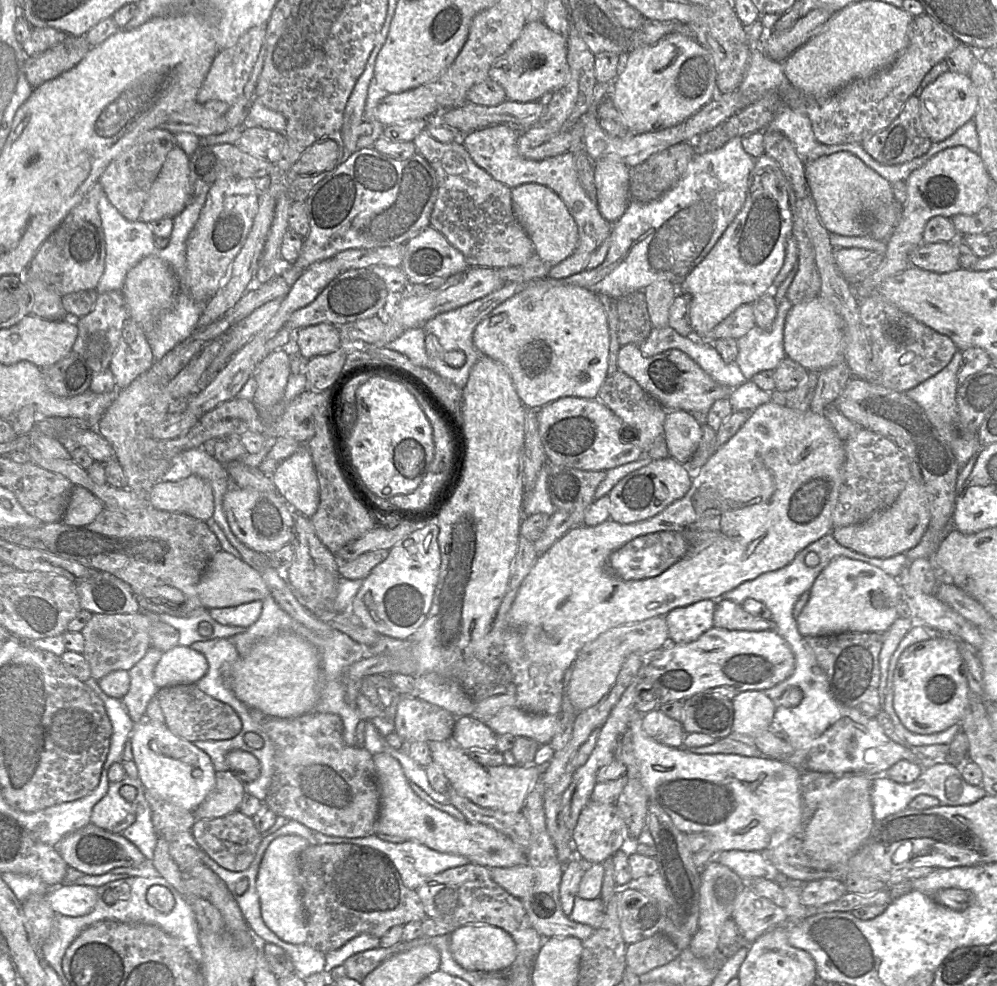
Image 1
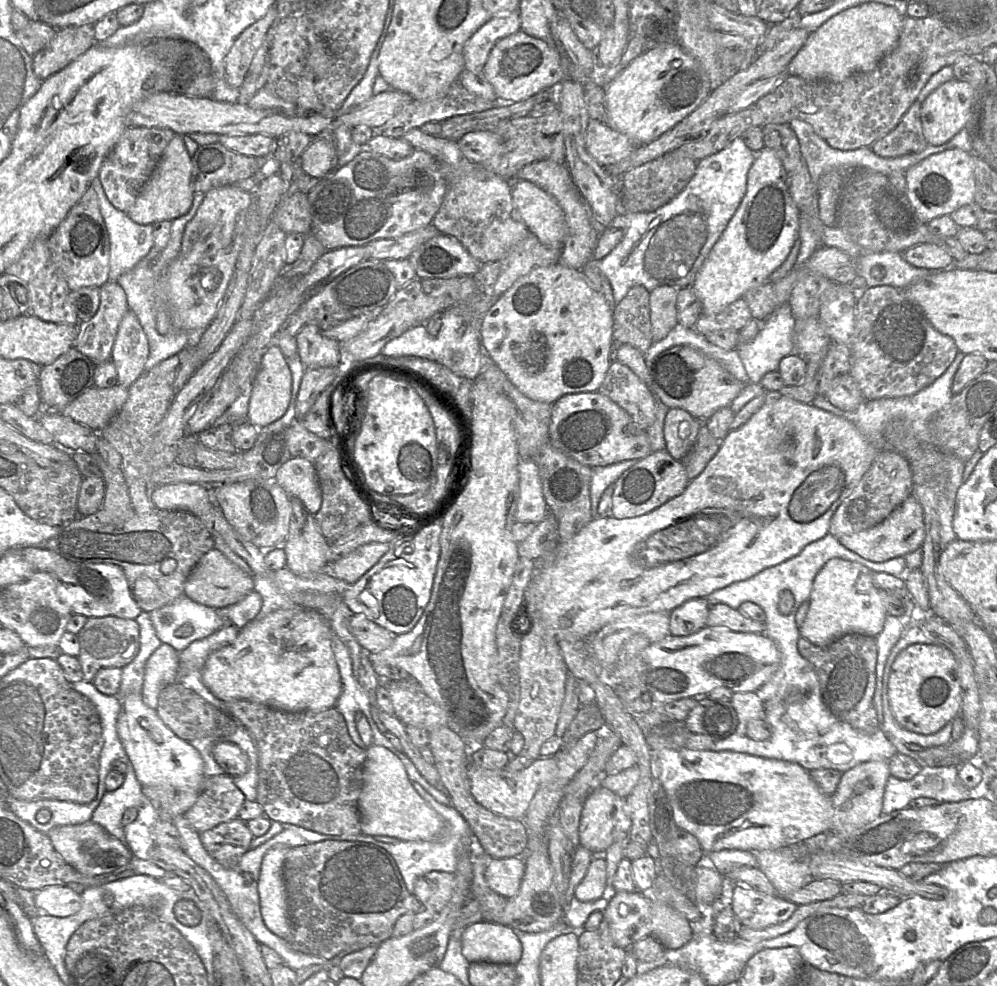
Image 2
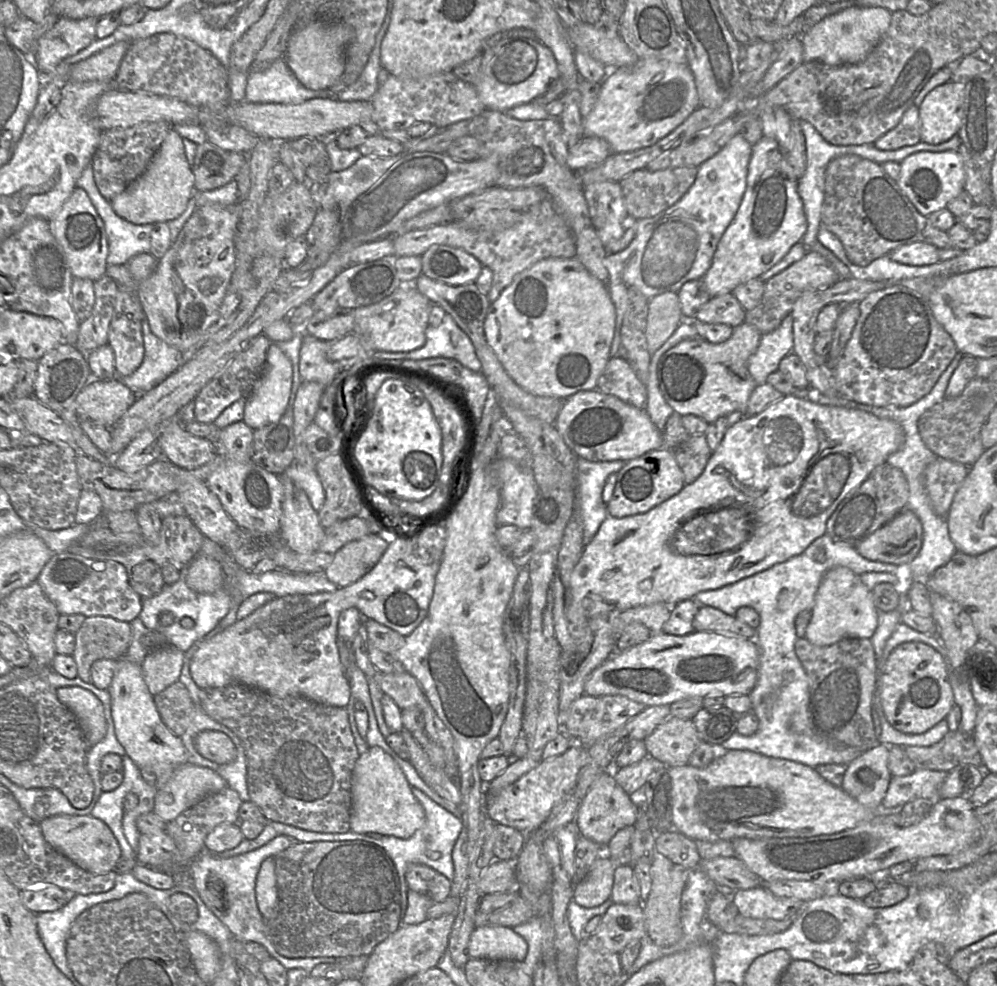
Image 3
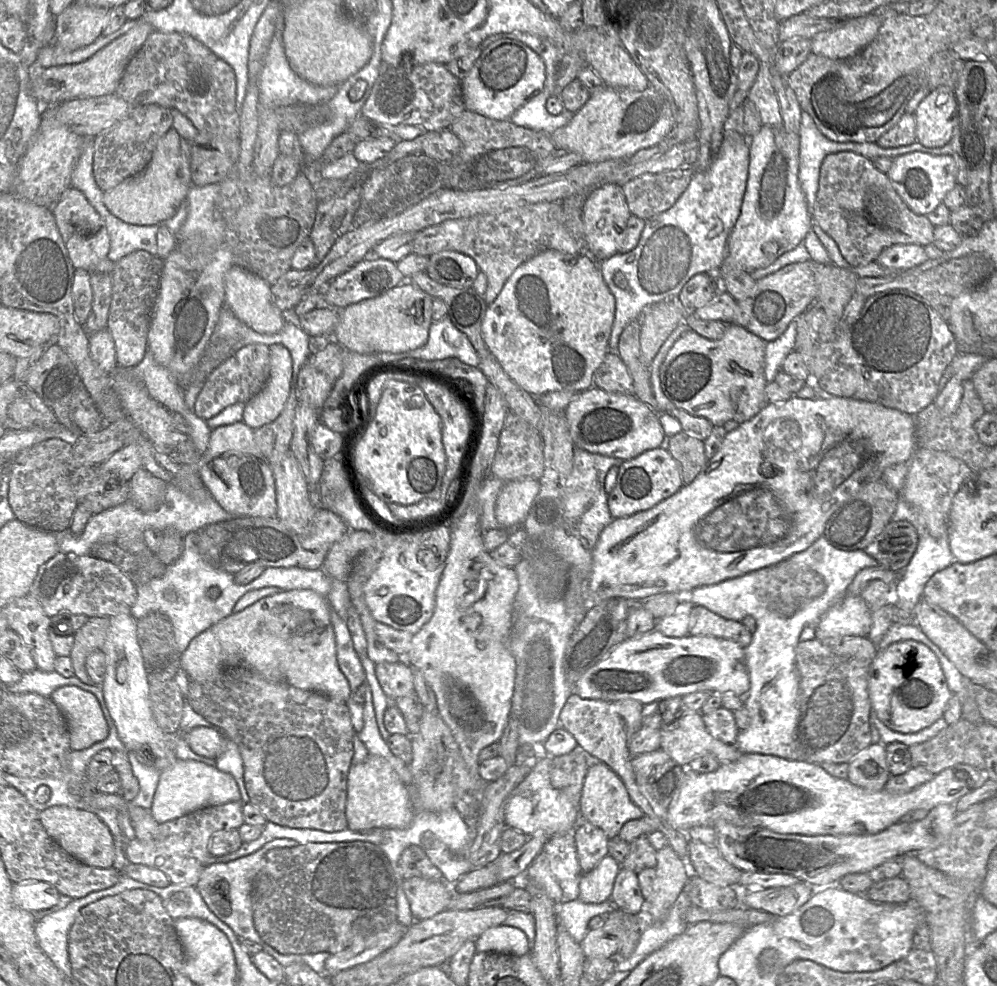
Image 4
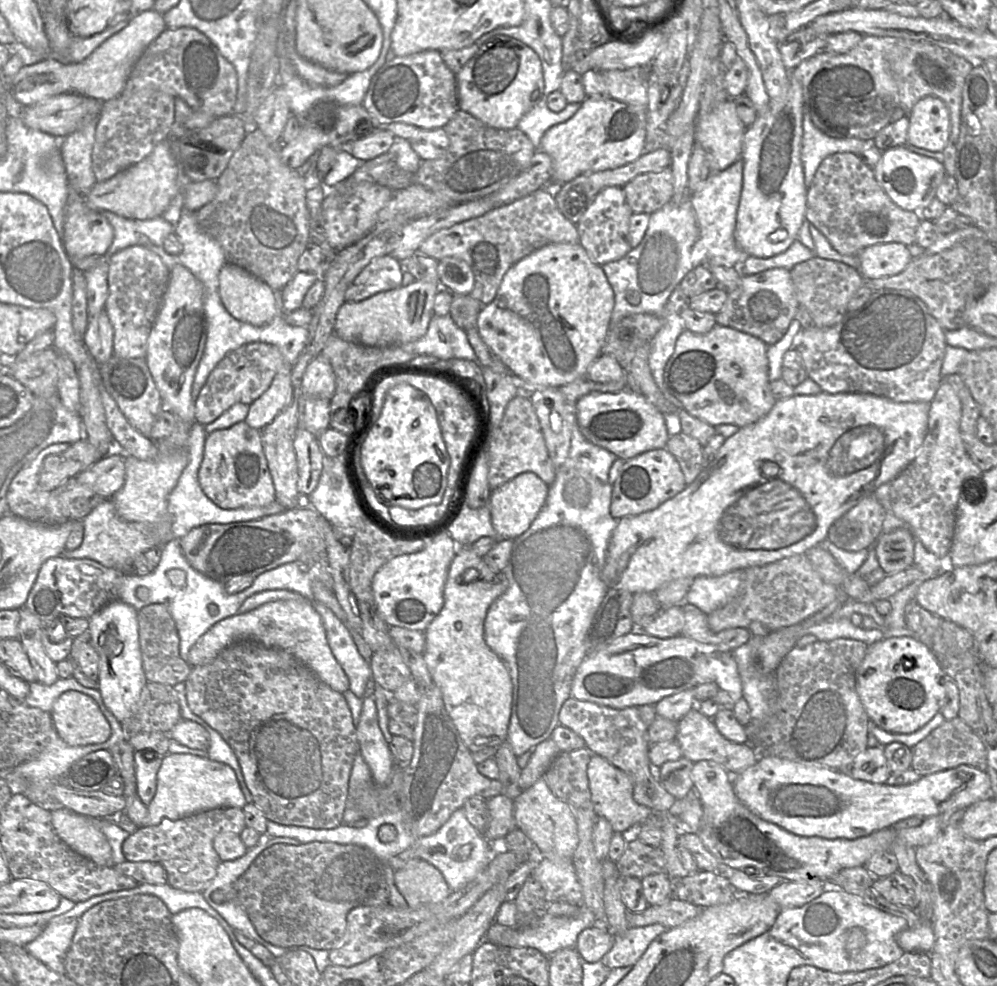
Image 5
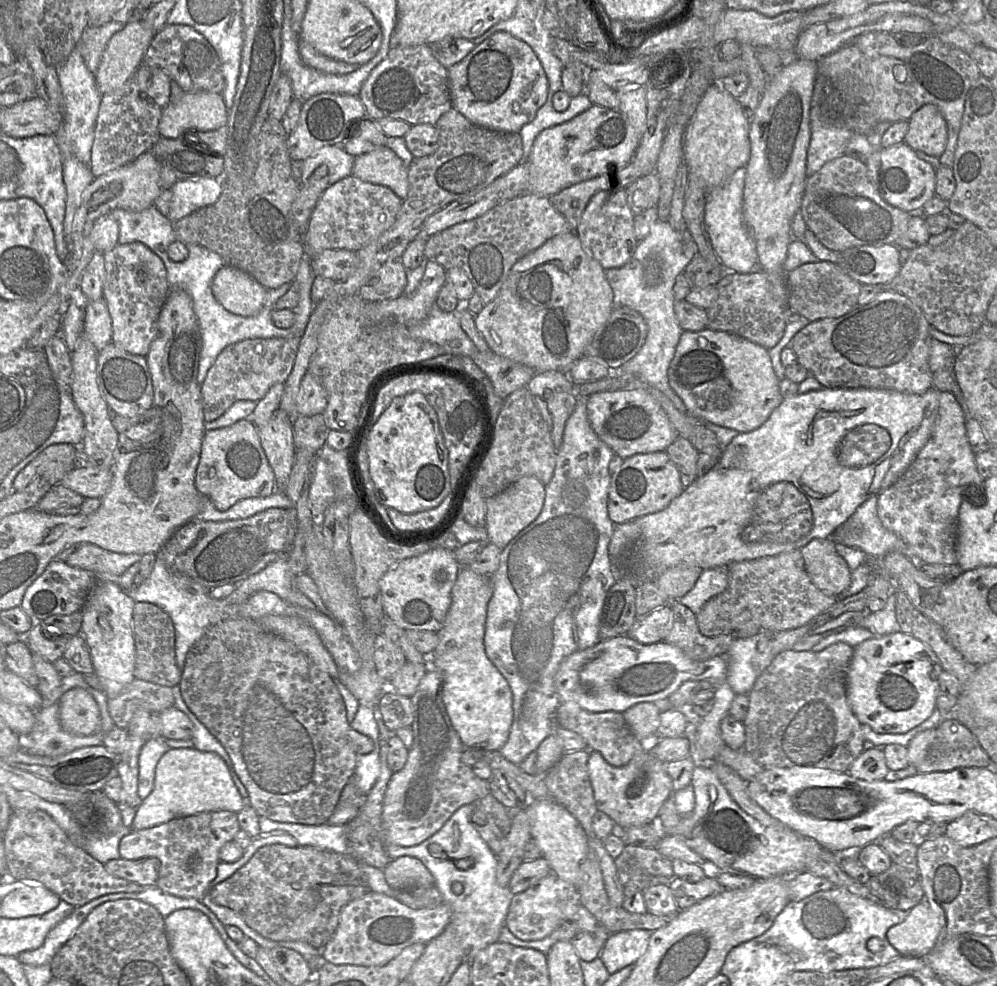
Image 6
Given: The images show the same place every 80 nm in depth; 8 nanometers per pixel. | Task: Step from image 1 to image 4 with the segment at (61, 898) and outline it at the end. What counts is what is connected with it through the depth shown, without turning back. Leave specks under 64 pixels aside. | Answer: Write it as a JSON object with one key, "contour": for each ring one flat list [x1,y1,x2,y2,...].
{"contour":[[28,881,12,887,14,903,32,913,53,908,58,904,60,896,54,886,41,881]]}

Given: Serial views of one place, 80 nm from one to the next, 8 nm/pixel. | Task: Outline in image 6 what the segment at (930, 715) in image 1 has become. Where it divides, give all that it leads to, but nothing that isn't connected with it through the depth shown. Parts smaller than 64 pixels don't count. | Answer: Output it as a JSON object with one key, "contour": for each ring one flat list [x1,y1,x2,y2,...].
{"contour":[[902,631,874,636,854,647,847,677,847,699,857,719,874,731,906,733,936,709,941,671,934,651,914,636]]}

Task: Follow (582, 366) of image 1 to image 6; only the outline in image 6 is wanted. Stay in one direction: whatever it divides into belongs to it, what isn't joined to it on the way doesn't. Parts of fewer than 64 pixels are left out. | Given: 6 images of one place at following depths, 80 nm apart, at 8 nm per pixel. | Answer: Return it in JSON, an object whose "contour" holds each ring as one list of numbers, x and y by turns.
{"contour":[[576,231,558,234,519,259,496,298,483,306,474,321,491,351,533,368,537,373,566,371,584,355,585,348,613,310,613,290,605,269,583,247]]}

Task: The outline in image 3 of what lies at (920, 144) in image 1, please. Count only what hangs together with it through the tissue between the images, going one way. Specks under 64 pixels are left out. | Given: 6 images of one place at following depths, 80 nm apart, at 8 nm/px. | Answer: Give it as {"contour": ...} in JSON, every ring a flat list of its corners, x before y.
{"contour":[[912,105,903,115,900,123,874,142,881,151,895,151,915,146,921,142,919,106]]}

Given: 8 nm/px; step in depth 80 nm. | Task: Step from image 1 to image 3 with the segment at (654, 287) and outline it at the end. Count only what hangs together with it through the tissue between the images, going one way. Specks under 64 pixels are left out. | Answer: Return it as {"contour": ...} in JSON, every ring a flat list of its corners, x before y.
{"contour":[[676,292,659,294,649,301,646,339,650,355,654,354,684,320]]}

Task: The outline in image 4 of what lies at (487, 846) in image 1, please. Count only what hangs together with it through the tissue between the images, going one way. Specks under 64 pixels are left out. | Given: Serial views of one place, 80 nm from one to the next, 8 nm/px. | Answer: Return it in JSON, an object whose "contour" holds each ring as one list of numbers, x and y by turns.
{"contour":[[369,754,358,764,351,764,347,780,346,819,348,828,363,831,372,828,406,828,415,815,409,786,404,784,383,757]]}

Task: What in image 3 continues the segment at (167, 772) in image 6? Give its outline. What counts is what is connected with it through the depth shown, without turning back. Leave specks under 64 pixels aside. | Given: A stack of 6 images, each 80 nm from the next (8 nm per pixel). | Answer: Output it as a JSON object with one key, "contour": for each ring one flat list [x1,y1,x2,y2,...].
{"contour":[[190,763,178,766,165,786,157,789,153,813,165,822,169,822,177,818,188,808,194,806,204,797,217,793,227,786,225,779,209,768,199,767]]}

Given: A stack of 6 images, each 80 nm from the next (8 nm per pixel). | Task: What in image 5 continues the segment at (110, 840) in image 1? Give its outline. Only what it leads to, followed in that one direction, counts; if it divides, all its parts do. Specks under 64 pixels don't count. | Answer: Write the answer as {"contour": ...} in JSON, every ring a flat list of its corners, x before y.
{"contour":[[65,808,51,812,53,828,65,844,97,865,111,867,111,847,105,835,93,823,94,819]]}

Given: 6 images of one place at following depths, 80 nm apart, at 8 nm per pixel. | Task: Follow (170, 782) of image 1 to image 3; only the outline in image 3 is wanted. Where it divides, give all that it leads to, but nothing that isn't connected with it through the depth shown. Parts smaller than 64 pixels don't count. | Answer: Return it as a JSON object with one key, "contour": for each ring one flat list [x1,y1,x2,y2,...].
{"contour":[[125,657,116,660,117,666,107,689,111,697,111,714,119,743,136,766,141,769,157,763,170,763,175,767,189,764,188,751,181,738,163,723,153,696,143,678,142,667]]}

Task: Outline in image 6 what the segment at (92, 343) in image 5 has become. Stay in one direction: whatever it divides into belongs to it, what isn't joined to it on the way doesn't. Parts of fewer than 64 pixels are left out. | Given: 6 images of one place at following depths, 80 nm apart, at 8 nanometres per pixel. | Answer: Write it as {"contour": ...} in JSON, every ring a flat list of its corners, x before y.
{"contour":[[104,297,88,301,84,315,84,333,97,351,112,340,113,329,108,306]]}

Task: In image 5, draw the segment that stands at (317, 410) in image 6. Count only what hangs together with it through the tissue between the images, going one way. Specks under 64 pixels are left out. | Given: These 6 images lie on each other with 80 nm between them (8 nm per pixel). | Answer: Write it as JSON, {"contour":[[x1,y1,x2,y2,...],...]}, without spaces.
{"contour":[[320,354,307,365,301,390,304,396,331,400,335,391,335,375,331,365]]}

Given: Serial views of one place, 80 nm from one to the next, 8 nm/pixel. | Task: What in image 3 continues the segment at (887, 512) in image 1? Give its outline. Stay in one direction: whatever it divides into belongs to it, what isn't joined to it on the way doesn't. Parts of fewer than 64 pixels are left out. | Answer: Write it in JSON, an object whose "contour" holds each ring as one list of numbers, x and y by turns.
{"contour":[[905,508,856,545,864,558,908,566,921,549,923,528,917,515]]}

